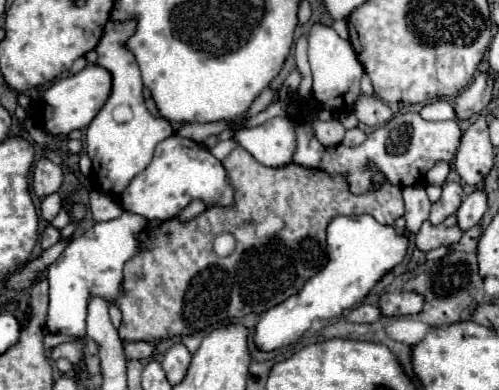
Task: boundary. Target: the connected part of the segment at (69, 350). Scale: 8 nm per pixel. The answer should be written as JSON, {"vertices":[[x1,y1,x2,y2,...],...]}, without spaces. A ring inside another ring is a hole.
{"vertices":[[76,340,76,342,66,342,66,344,60,344,56,348,52,348,51,357,68,358,74,366,82,360,82,348,84,348,84,342,82,340]]}

